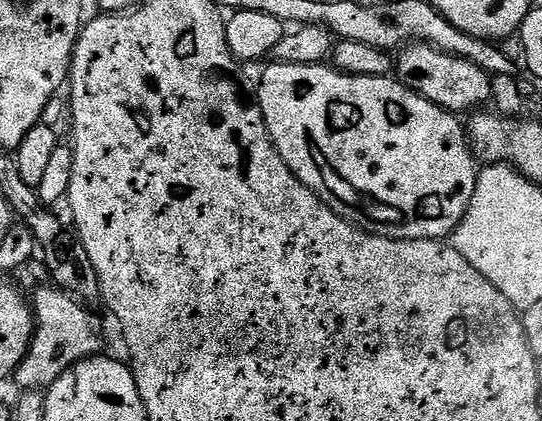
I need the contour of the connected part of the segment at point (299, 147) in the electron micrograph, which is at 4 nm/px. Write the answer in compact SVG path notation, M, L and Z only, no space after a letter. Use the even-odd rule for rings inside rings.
M268 63L263 77L259 80L257 103L265 118L265 126L277 154L289 166L291 173L297 177L329 210L333 210L342 220L348 220L357 228L371 232L375 236L384 236L390 240L442 240L446 241L454 233L455 227L465 218L465 210L469 210L469 202L473 198L473 190L477 186L477 178L481 171L475 153L471 150L471 141L467 139L464 121L456 113L446 112L441 106L429 102L421 94L403 85L402 79L391 76L350 76L334 66L321 64L276 64Z

